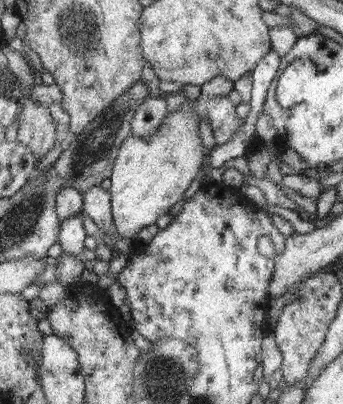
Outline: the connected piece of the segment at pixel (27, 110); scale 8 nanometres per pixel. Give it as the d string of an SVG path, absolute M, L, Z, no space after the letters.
M26 99L20 106L20 121L16 141L30 148L39 162L54 147L58 123L51 117L49 107Z

